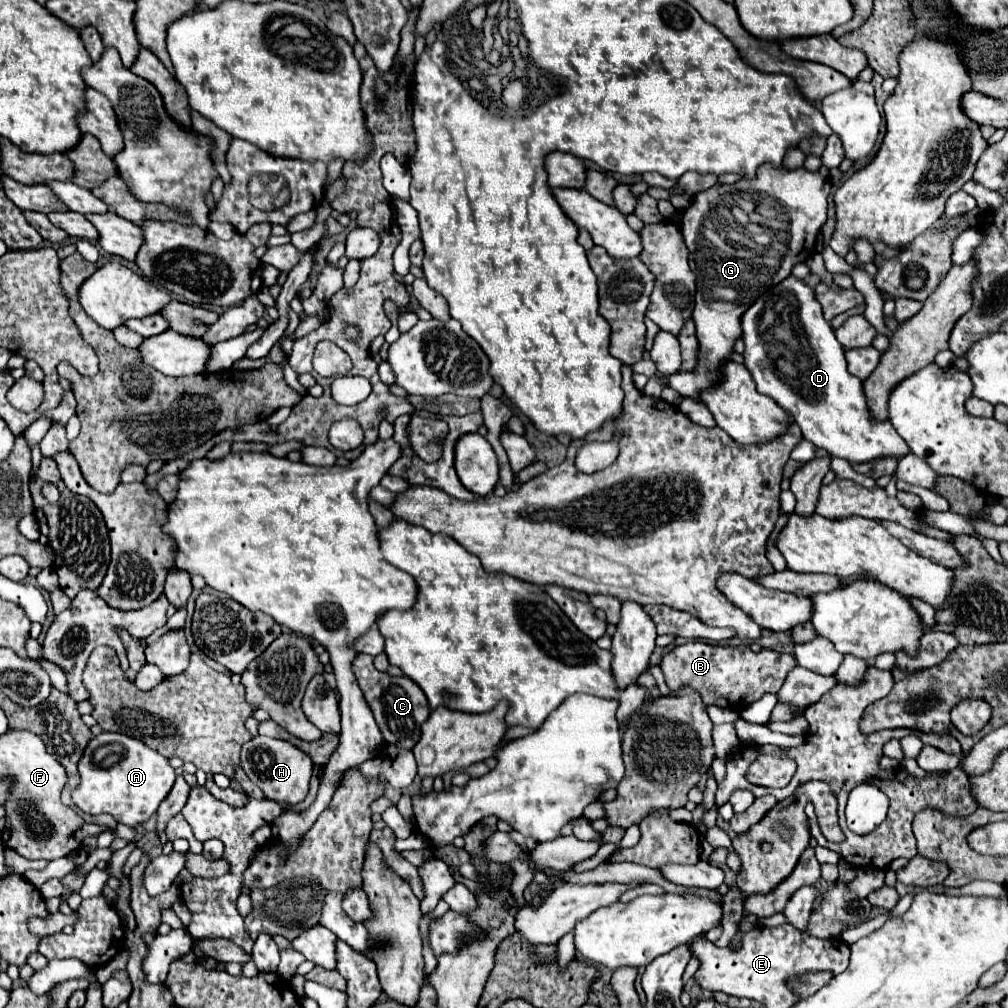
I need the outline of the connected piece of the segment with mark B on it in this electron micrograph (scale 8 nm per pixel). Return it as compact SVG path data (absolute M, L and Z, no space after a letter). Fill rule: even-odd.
M688 641L674 647L664 655L660 669L670 691L680 691L682 687L700 693L704 705L718 705L726 709L742 711L750 703L758 701L764 693L778 693L788 671L796 667L796 659L788 653L778 653L774 649L762 649L754 653L748 647L720 647L708 645L704 641Z

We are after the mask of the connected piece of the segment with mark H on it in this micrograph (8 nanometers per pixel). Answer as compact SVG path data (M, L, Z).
M256 735L248 743L242 745L240 765L246 771L246 775L250 777L250 781L254 785L258 785L262 789L262 793L272 801L296 805L296 803L302 803L304 797L308 795L308 783L312 777L314 763L308 753L298 749L290 741Z

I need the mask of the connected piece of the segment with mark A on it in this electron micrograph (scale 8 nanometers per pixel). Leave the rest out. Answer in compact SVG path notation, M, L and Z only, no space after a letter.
M100 733L92 737L78 761L78 773L80 783L72 791L76 807L88 815L110 813L124 825L146 823L156 813L162 799L170 793L176 777L168 759L122 733Z

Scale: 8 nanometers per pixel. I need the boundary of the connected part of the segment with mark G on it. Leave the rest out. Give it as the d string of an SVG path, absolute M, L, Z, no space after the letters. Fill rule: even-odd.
M760 167L756 179L740 179L734 185L714 185L706 191L694 195L694 201L688 209L682 211L680 233L684 243L690 251L690 267L696 273L696 309L694 309L694 323L696 335L700 341L700 355L698 365L680 377L666 375L668 385L676 389L684 397L698 399L698 391L710 387L718 379L718 369L724 359L728 359L734 341L740 337L740 315L768 289L784 281L792 267L804 263L816 249L816 235L820 233L822 225L826 223L826 197L830 193L830 181L824 179L820 173L810 173L804 167L788 171L784 167ZM734 219L752 219L748 225L740 227Z

